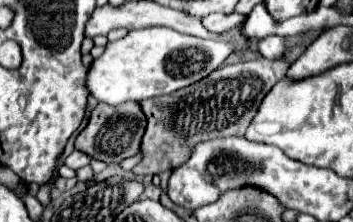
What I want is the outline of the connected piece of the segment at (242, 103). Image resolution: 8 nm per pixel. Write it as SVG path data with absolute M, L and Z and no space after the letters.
M260 56L260 60L220 66L198 84L144 100L140 106L148 124L142 136L142 160L132 168L132 174L152 176L164 170L174 170L190 158L190 152L200 142L226 136L244 136L266 92L270 92L270 88L286 76L288 66L290 64L284 58L266 60Z

